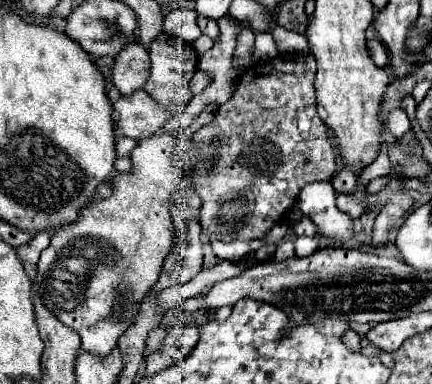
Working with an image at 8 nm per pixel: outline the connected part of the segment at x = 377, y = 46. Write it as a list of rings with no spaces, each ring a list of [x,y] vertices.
[[[370,39],[370,41],[368,41],[368,53],[370,53],[370,59],[374,61],[374,65],[386,67],[386,63],[388,63],[388,53],[386,53],[386,47],[384,47],[382,41]]]

